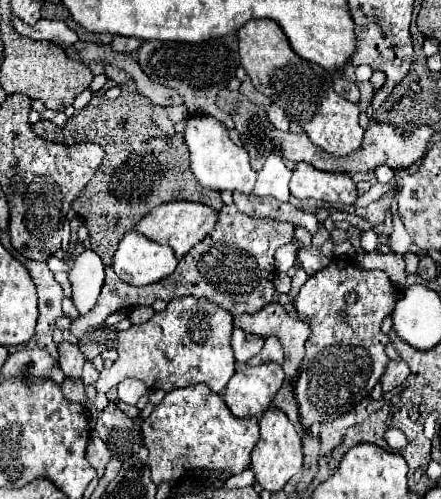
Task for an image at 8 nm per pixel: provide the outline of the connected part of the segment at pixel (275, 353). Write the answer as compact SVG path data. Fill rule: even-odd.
M269 337L261 349L261 355L257 355L263 363L283 363L283 347L279 345L279 339L273 339Z

